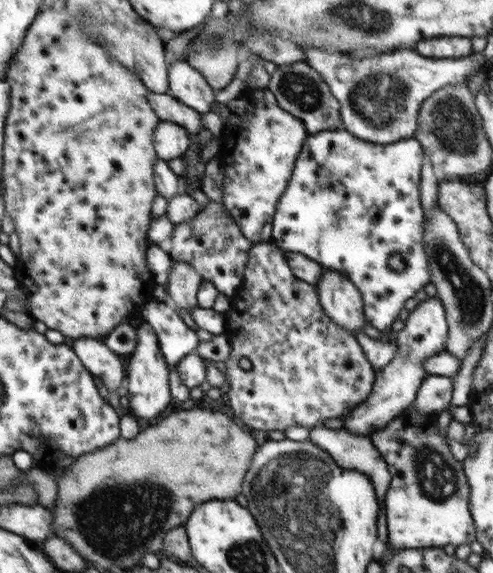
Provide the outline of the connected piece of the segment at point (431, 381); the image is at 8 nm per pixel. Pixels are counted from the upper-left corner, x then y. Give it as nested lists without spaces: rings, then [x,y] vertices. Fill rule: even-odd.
[[[428,375],[423,379],[412,406],[419,410],[418,412],[438,414],[446,411],[451,405],[452,393],[453,379],[447,376]]]

